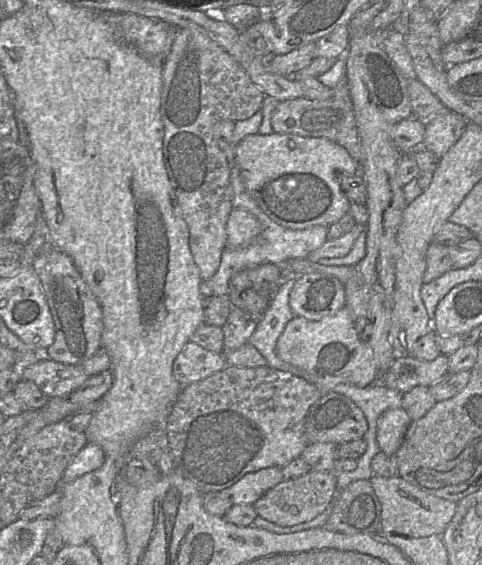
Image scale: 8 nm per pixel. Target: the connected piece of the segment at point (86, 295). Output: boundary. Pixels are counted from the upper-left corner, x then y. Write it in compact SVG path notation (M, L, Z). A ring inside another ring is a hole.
M52 245L35 257L33 269L40 279L55 326L55 338L44 351L45 356L63 364L81 365L102 348L101 307L72 259Z

